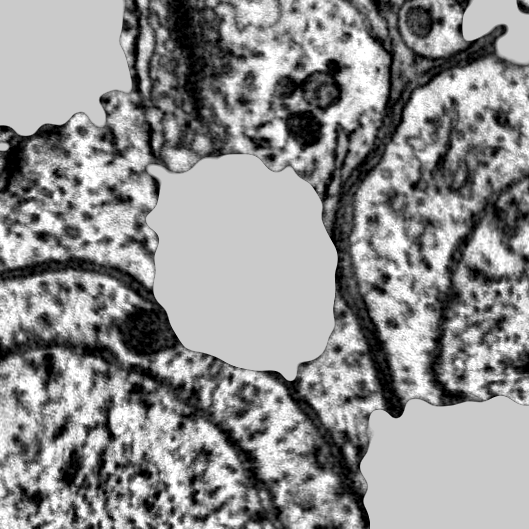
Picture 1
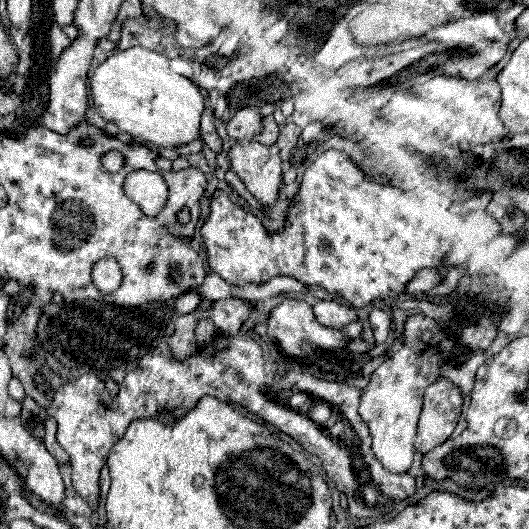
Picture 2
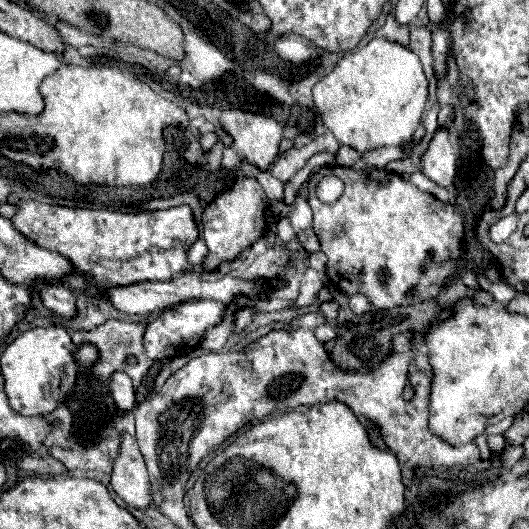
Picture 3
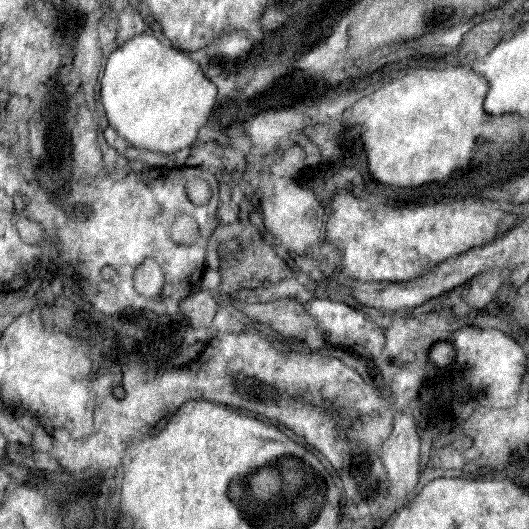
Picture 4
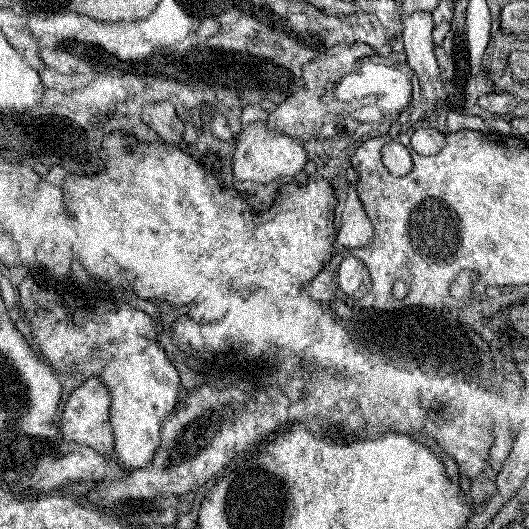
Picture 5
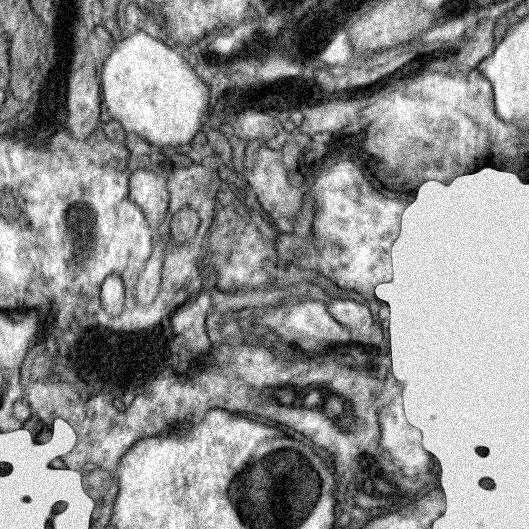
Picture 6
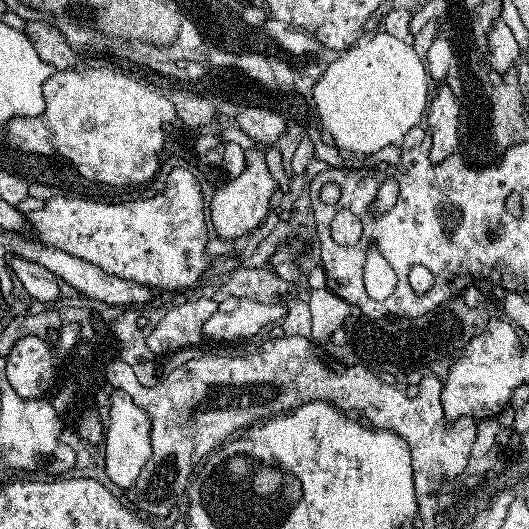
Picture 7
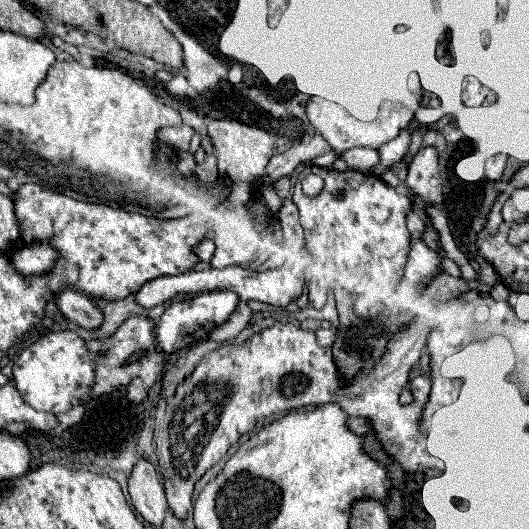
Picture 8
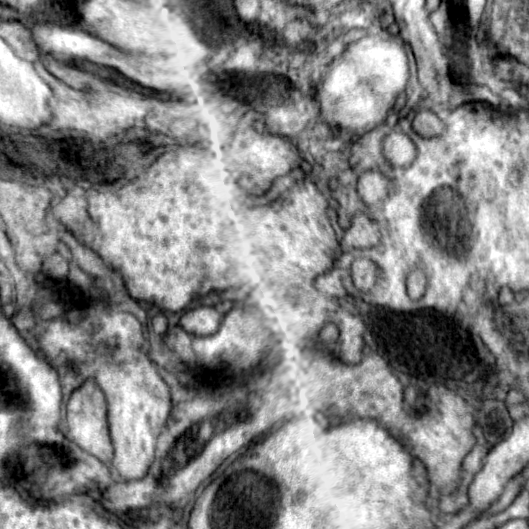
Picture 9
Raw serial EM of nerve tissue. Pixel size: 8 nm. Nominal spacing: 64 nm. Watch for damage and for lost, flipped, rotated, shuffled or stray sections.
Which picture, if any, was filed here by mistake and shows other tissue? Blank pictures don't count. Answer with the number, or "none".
1

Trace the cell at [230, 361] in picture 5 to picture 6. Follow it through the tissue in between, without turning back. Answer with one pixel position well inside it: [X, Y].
[307, 325]

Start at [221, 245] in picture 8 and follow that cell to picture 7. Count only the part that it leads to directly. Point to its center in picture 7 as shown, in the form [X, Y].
[238, 209]

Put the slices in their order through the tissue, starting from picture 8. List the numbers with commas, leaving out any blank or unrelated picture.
8, 3, 4, 7, 6, 2, 9, 5

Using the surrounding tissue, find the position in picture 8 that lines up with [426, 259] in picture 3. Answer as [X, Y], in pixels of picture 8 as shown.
[413, 260]

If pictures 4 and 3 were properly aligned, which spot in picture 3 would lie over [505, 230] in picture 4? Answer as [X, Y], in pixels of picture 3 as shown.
[23, 230]

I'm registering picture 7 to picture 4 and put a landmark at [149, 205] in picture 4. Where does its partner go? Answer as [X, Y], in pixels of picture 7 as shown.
[379, 205]

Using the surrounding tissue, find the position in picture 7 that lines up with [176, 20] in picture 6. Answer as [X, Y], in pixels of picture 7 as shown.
[345, 21]

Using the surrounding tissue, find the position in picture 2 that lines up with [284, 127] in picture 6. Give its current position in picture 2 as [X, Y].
[278, 123]

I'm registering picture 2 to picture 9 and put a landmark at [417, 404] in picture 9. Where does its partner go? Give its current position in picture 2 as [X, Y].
[105, 399]

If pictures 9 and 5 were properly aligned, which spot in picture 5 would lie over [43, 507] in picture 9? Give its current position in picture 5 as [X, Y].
[31, 497]

